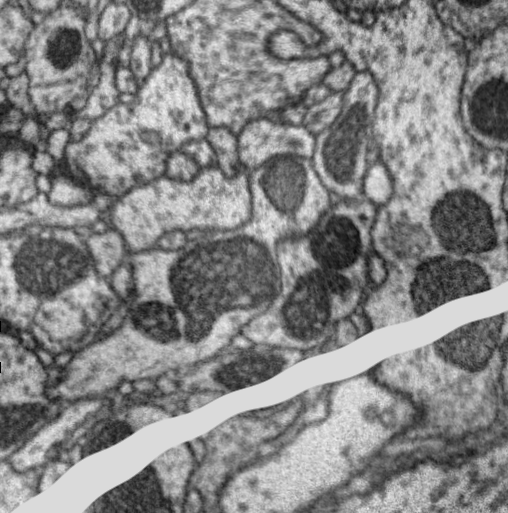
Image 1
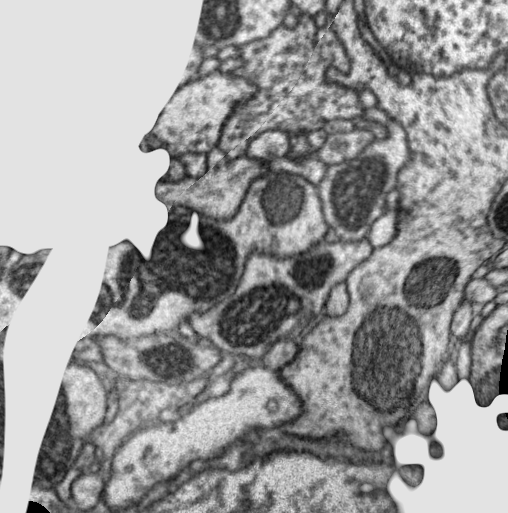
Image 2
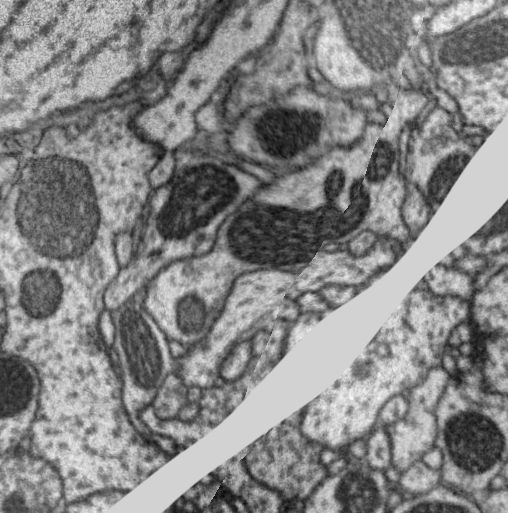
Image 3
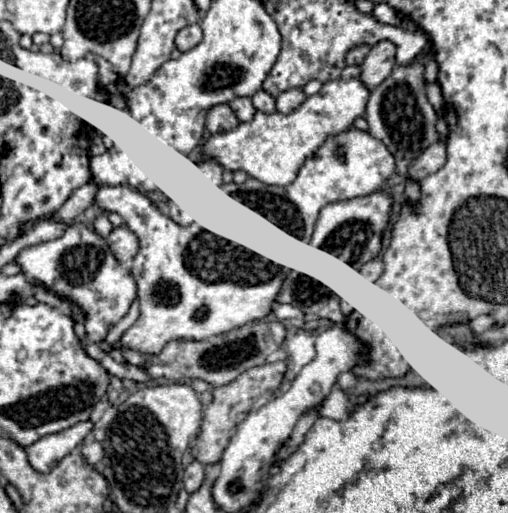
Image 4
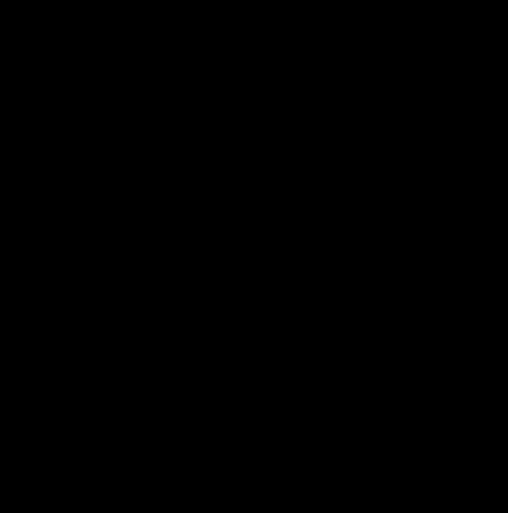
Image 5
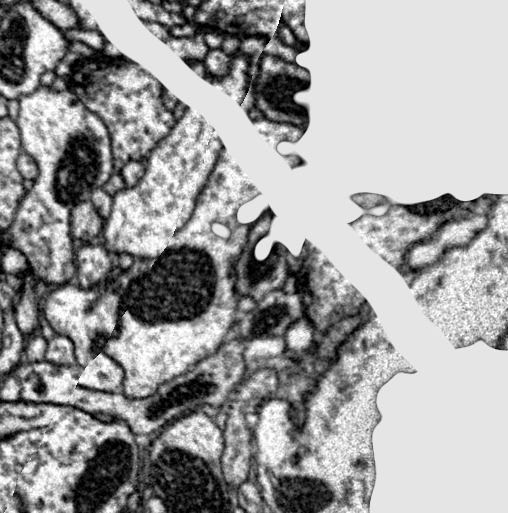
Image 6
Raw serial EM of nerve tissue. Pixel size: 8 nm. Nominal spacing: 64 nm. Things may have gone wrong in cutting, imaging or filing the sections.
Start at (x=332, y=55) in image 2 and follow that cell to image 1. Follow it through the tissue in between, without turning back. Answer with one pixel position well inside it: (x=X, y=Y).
(x=217, y=32)

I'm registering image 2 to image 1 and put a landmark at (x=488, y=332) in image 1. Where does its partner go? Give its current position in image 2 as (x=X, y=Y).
(x=403, y=380)

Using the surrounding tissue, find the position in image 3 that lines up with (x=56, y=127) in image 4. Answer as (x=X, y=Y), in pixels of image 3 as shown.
(x=502, y=344)

